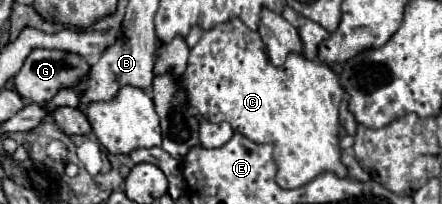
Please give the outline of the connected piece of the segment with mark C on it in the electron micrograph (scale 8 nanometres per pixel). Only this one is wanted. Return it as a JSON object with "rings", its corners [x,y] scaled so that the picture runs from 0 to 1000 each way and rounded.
{"rings":[[[523,98],[523,108],[509,108],[509,118],[495,118],[477,147],[468,147],[455,196],[446,206],[446,225],[432,245],[428,265],[428,343],[414,353],[414,373],[405,382],[405,412],[419,431],[423,451],[423,412],[428,412],[428,451],[423,451],[423,480],[428,480],[428,520],[446,529],[450,559],[473,588],[473,598],[518,598],[527,647],[541,647],[550,667],[559,667],[563,686],[613,686],[618,706],[618,784],[627,804],[627,902],[636,922],[676,922],[695,892],[704,892],[713,863],[722,863],[726,843],[758,843],[762,863],[785,863],[785,824],[771,804],[767,784],[767,676],[762,676],[762,637],[767,637],[767,510],[776,490],[776,431],[767,422],[767,392],[762,373],[753,363],[753,343],[740,324],[740,314],[726,314],[726,304],[699,304],[690,294],[681,265],[654,265],[649,275],[649,304],[640,324],[618,324],[604,284],[604,255],[600,255],[600,216],[590,206],[590,176],[586,157],[572,157],[563,147],[545,98]]]}

